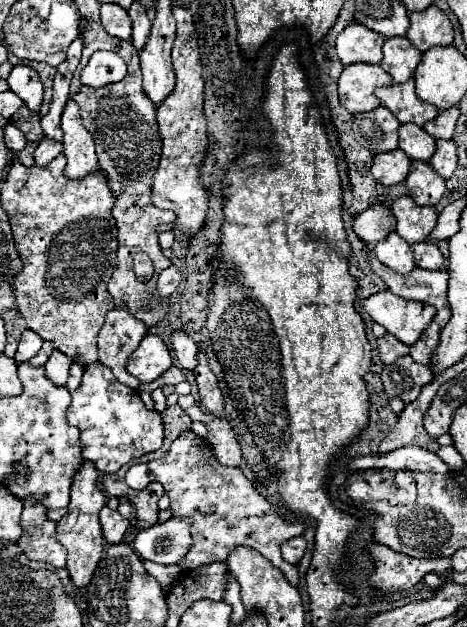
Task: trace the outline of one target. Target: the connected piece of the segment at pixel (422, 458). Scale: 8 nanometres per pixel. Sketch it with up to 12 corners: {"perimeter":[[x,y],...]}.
{"perimeter":[[419,445],[389,455],[357,457],[349,469],[449,473],[449,465]]}

